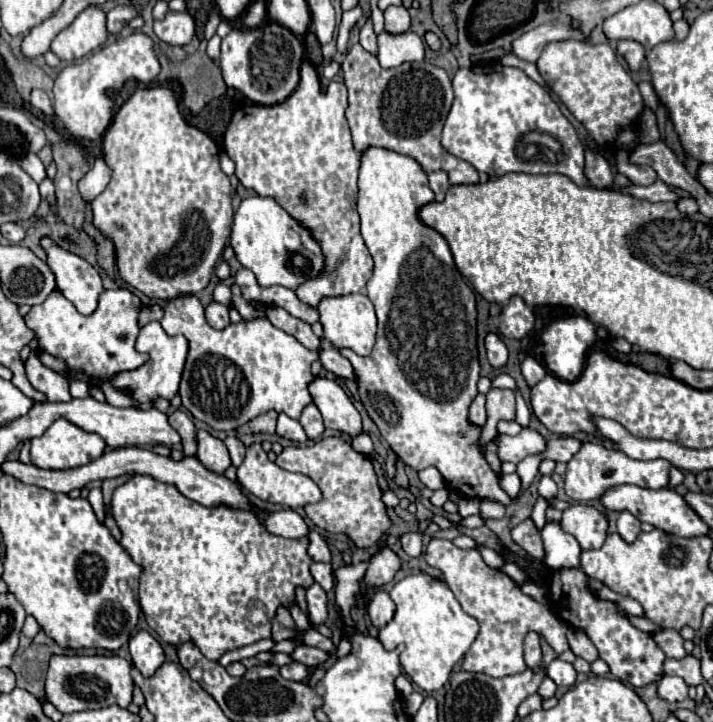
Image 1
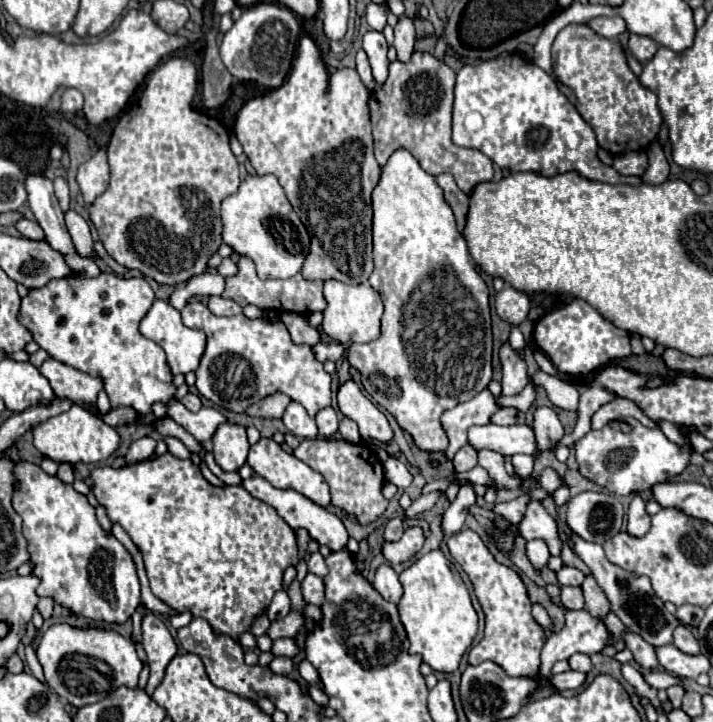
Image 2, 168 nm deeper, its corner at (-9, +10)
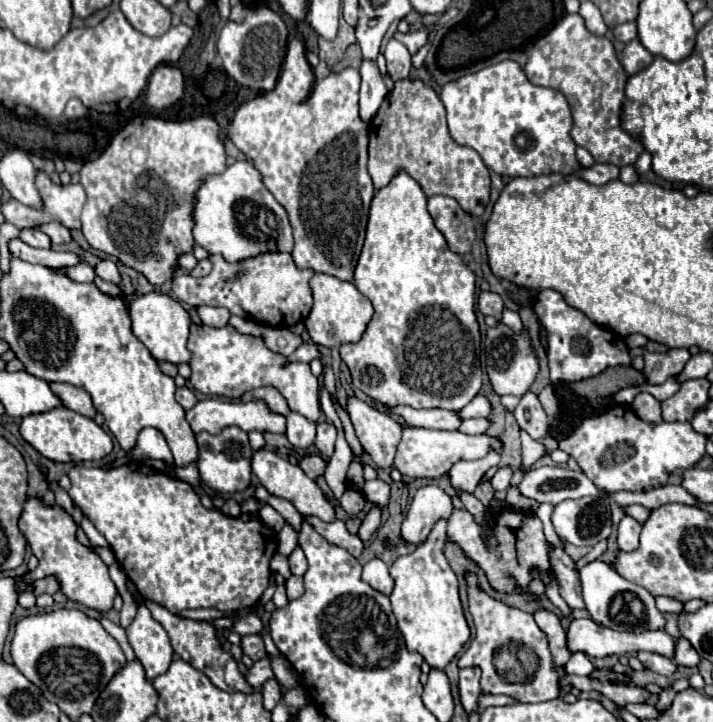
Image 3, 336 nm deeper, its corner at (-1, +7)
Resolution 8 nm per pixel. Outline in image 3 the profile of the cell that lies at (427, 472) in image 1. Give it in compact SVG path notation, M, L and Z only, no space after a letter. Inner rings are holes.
M407 405L395 407L391 413L403 417L411 427L423 429L457 429L461 425L461 417L457 411L445 409L413 409Z

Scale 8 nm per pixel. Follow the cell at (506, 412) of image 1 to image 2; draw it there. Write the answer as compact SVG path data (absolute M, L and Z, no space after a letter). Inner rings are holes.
M505 342L499 350L501 358L501 370L503 370L503 396L519 394L527 384L529 384L529 372L527 372L527 362L523 356L519 356L517 350L511 348L509 342Z

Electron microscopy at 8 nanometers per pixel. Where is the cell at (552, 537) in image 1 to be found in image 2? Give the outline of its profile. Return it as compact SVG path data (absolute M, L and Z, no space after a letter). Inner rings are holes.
M573 536L575 542L575 554L587 564L587 568L591 570L591 576L595 578L595 582L601 586L601 590L605 592L607 600L609 600L609 612L613 612L627 630L641 634L641 638L653 646L663 646L663 644L671 644L673 642L673 630L681 626L681 622L677 620L675 614L669 614L665 610L663 600L653 592L651 588L651 580L647 576L639 576L633 572L627 572L615 564L611 564L605 558L605 550L601 544L593 544L593 542L585 542L579 536Z

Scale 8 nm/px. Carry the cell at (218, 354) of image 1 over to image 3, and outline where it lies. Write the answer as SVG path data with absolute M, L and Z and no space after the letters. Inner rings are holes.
M191 323L189 351L193 353L191 365L191 387L209 397L241 399L243 393L257 387L275 387L289 403L289 409L301 413L309 421L317 421L321 415L319 407L319 381L311 373L307 363L289 363L281 353L273 353L261 337L243 335L235 327L209 327Z

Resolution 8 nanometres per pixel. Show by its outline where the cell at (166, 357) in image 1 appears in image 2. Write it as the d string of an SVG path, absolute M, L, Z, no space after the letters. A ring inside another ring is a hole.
M155 300L153 302L153 306L149 308L149 312L139 322L139 332L145 338L151 338L155 344L159 344L165 350L167 362L169 362L173 374L187 374L191 370L197 370L199 360L201 360L201 356L205 352L205 334L187 328L181 322L179 310L173 308L167 300Z

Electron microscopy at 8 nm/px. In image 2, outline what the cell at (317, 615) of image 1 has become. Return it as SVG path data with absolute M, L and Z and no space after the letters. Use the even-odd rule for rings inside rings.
M307 574L305 580L301 582L301 590L303 590L303 600L315 606L321 606L323 600L323 578L317 574Z

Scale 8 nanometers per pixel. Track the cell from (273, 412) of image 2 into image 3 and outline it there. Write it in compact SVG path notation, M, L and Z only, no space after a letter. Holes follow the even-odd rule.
M259 387L259 389L253 389L249 393L245 393L242 396L242 401L263 401L269 411L277 411L279 415L287 415L289 413L289 407L287 407L287 401L283 399L283 395L275 389L275 387Z

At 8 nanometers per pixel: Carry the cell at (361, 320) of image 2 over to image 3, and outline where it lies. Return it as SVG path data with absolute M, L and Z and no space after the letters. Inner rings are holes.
M315 273L311 279L313 289L313 309L305 319L305 327L311 339L323 347L335 347L343 343L357 343L367 329L367 323L373 317L371 301L357 291L357 287L349 281L341 281L337 277Z

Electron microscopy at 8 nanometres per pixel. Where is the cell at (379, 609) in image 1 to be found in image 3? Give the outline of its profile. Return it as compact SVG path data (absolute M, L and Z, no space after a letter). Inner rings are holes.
M373 559L363 565L363 581L367 581L375 591L383 595L391 595L393 579L389 575L389 567L381 559Z

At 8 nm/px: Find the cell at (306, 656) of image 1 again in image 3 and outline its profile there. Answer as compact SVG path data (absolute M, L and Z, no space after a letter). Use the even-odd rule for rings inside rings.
M247 635L247 637L243 637L241 647L243 647L243 653L245 653L245 655L249 655L253 661L263 659L263 657L267 655L261 635Z

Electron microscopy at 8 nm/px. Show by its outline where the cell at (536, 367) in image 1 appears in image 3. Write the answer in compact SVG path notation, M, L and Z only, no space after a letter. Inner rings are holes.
M477 395L469 405L465 405L461 411L459 411L461 419L469 419L469 417L489 417L491 415L491 403L487 397L483 395Z

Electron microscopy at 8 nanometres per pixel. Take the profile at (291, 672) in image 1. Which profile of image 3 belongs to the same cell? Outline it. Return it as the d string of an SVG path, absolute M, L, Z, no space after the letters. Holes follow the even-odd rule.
M265 657L265 659L255 661L255 665L247 671L247 675L245 675L245 677L247 677L249 685L253 685L253 689L261 689L265 681L273 679L273 669L271 669L269 659Z

